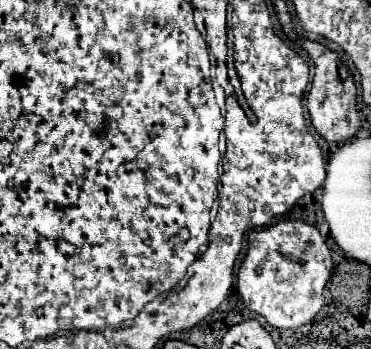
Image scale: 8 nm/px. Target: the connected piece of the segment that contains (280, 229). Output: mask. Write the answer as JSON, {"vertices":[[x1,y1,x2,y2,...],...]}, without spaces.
{"vertices":[[281,219,249,235,247,255,237,273,237,291,243,303,267,319,271,327,295,329,307,325,323,307,323,291,333,273,333,259,325,237,313,225]]}

